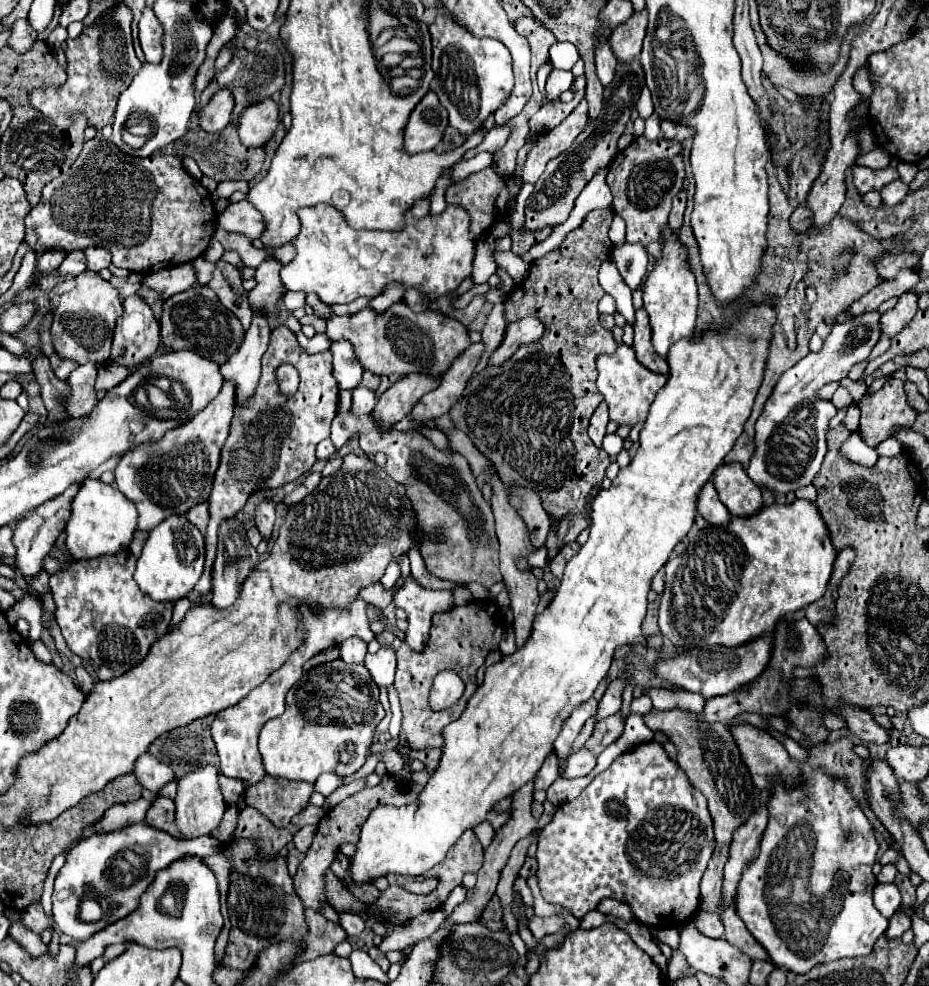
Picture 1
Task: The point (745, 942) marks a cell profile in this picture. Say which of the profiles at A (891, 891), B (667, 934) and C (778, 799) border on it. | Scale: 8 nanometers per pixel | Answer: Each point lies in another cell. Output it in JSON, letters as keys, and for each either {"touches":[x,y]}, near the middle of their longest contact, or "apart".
{"A":"apart","B":"apart","C":{"touches":[750,932]}}

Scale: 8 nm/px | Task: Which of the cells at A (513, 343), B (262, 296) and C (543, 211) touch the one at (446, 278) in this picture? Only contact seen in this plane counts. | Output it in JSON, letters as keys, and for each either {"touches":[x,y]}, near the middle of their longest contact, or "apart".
{"A":"apart","B":{"touches":[279,276]},"C":"apart"}

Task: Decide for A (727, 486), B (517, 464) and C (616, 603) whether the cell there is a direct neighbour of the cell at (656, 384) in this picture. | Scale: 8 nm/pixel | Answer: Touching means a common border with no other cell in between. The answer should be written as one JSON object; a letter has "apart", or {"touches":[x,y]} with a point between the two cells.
{"A":"apart","B":{"touches":[597,371]},"C":{"touches":[654,399]}}

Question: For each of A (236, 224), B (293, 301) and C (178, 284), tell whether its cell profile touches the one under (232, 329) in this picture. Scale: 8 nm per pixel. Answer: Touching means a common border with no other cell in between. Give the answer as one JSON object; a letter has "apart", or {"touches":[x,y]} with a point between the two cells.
{"A":"apart","B":"apart","C":{"touches":[181,291]}}

